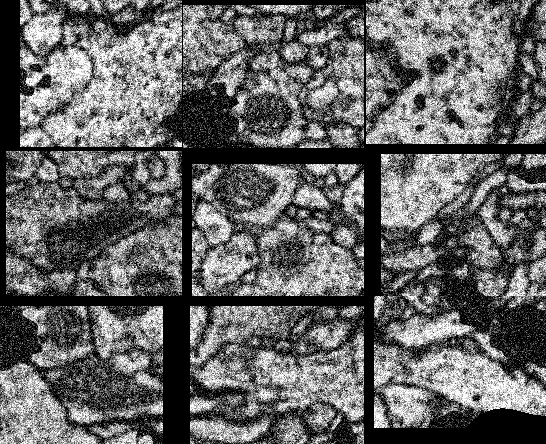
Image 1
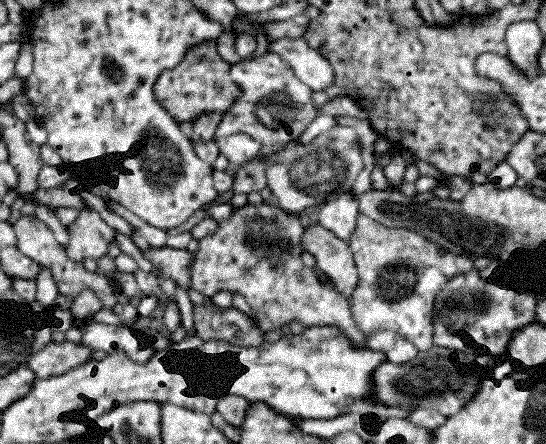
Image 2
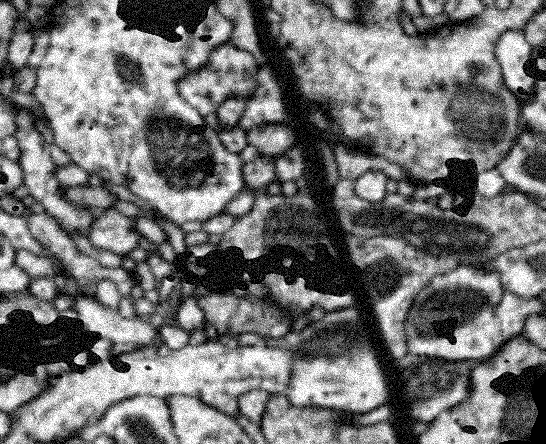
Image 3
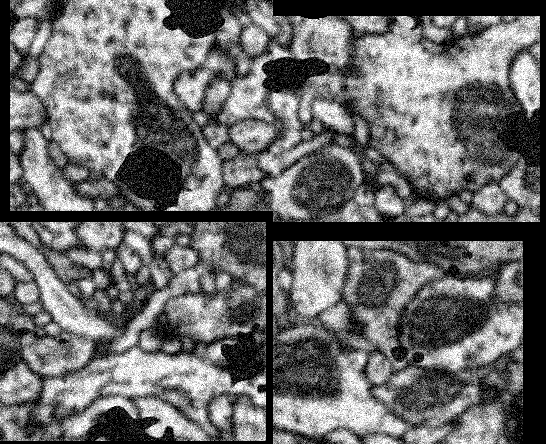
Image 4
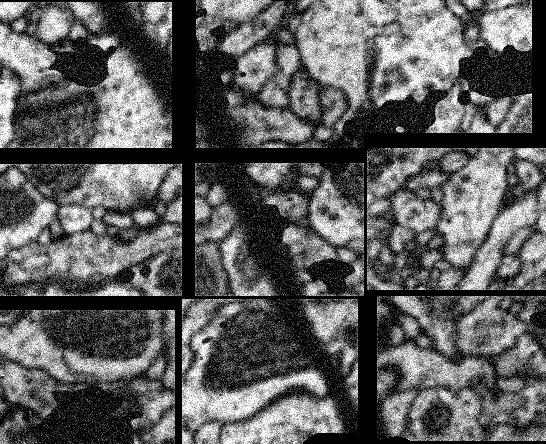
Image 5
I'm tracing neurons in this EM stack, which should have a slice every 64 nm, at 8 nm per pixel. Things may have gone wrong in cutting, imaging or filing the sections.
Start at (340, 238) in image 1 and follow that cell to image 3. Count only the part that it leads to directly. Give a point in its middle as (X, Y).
(218, 225)

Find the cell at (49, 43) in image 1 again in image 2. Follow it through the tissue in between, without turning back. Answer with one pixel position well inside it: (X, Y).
(523, 39)

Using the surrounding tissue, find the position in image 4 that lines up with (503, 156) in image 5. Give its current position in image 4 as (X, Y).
(33, 176)

